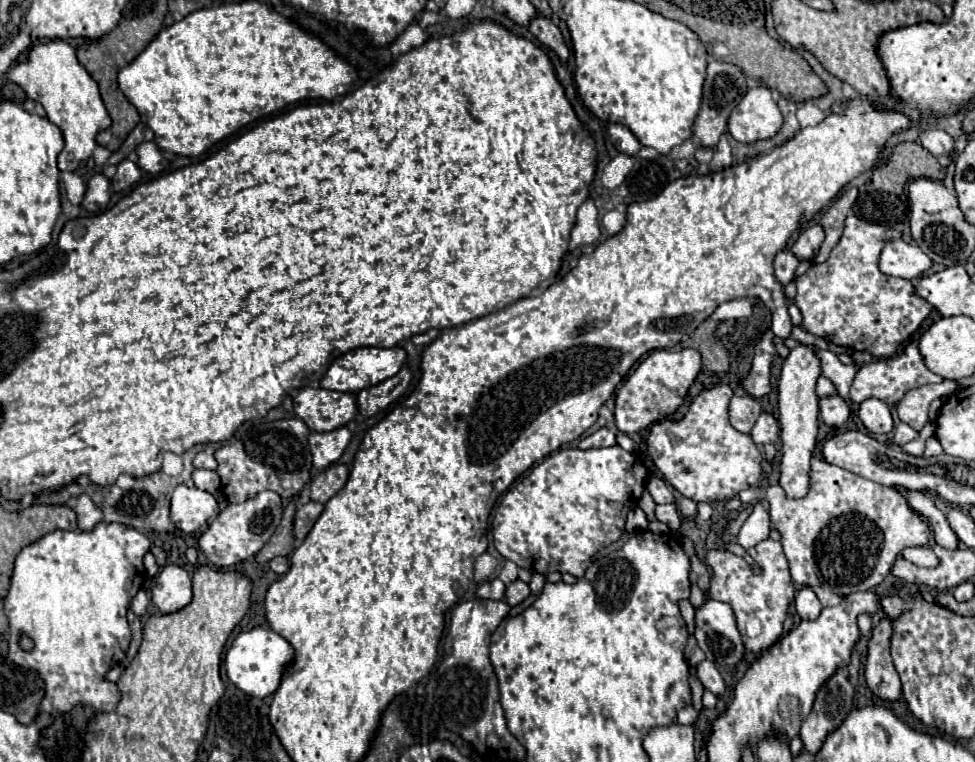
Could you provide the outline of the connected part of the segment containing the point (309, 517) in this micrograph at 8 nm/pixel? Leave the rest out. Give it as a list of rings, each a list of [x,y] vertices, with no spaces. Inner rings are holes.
[[[308,501],[306,505],[302,505],[296,511],[296,517],[294,517],[294,537],[296,537],[296,543],[302,543],[304,541],[304,537],[308,535],[308,531],[314,527],[316,519],[320,517],[322,509],[324,509],[322,503]]]

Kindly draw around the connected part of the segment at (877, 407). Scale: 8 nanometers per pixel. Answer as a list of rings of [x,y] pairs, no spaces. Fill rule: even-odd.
[[[880,399],[862,401],[858,417],[866,425],[866,429],[876,435],[886,435],[894,429],[894,419],[892,419],[890,407],[886,403],[882,403]]]

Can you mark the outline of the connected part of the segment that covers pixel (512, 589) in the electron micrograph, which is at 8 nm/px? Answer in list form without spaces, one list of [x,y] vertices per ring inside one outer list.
[[[520,579],[512,581],[512,583],[506,587],[506,601],[508,601],[510,605],[518,605],[518,603],[524,601],[528,595],[530,595],[530,587],[528,587],[528,583],[524,583],[524,581],[520,581]]]

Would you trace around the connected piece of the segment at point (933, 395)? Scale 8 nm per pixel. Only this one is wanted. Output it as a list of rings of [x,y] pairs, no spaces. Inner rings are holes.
[[[944,379],[938,385],[924,385],[918,389],[912,389],[904,395],[904,399],[896,405],[900,421],[910,425],[914,431],[922,431],[922,427],[928,423],[928,407],[934,399],[952,395],[958,389],[958,381]]]

